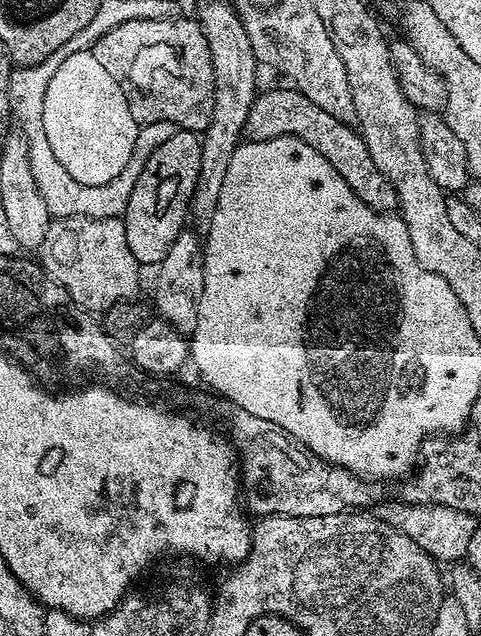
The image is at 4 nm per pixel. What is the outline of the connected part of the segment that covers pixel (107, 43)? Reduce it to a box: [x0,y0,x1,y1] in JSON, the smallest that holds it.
[94,18,214,134]

